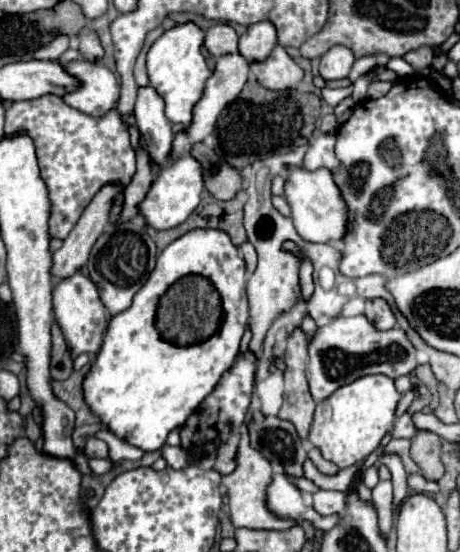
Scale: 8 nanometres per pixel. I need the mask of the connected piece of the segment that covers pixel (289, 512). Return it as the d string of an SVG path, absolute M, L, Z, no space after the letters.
M276 474L272 484L268 486L268 508L276 514L276 516L284 516L284 518L294 518L294 520L310 520L316 528L320 528L322 532L332 530L336 526L336 522L340 520L338 514L332 514L330 518L322 518L320 514L314 512L312 506L306 506L302 492L284 476L284 474Z

